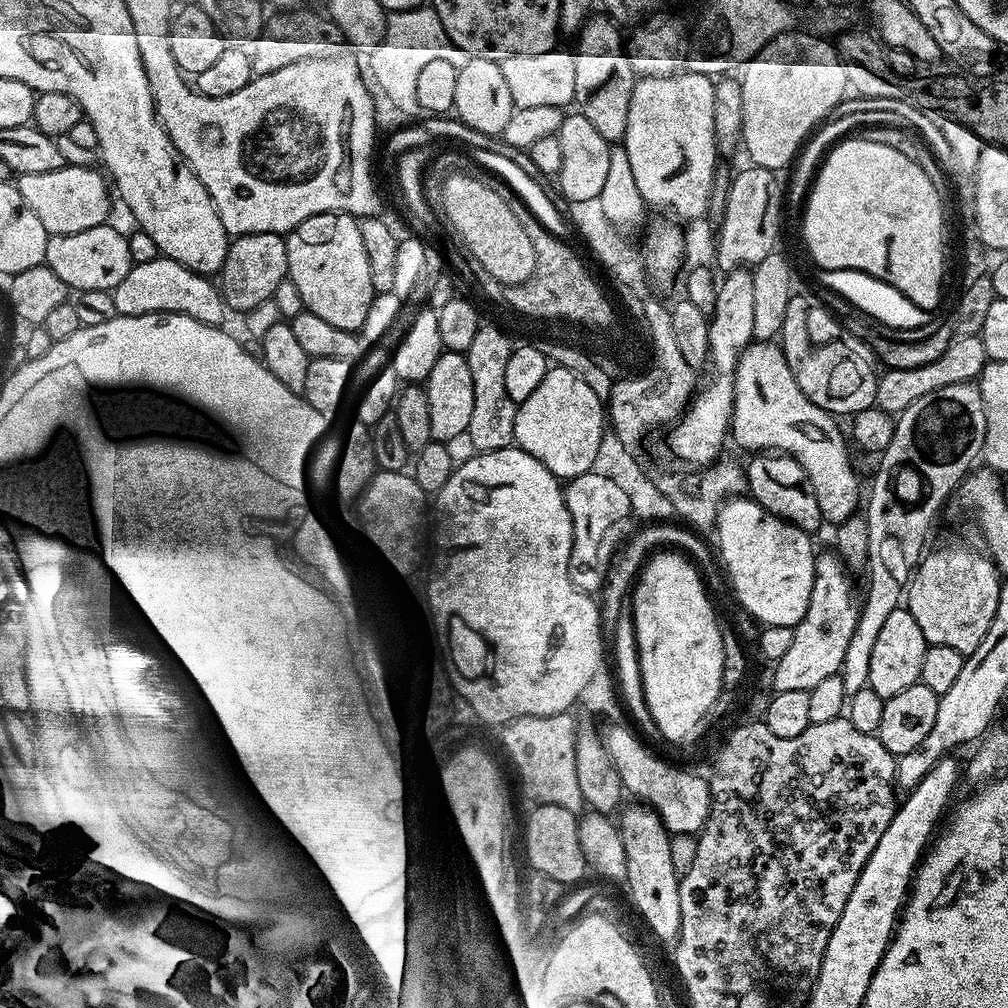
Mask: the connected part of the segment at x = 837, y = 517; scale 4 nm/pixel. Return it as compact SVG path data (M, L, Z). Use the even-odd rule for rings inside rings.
M760 342L760 392L756 392L756 396L734 396L734 402L732 403L732 427L730 429L731 439L737 440L744 448L749 448L749 453L763 454L766 452L782 452L785 456L792 456L802 466L802 470L806 470L806 474L810 478L810 486L814 486L814 498L818 498L818 510L821 517L825 521L832 520L833 525L838 525L843 520L851 520L853 516L857 515L859 506L862 504L862 488L860 492L860 480L856 477L856 472L852 469L852 456L848 453L848 448L844 445L844 436L840 433L837 417L832 413L822 410L814 402L805 400L802 390L798 386L798 382L794 378L794 374L788 369L788 363L784 357L784 349L779 343L776 342Z

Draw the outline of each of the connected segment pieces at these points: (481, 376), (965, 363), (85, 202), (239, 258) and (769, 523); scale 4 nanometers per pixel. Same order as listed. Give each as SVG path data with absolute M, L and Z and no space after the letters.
M481 323L478 334L474 334L474 342L470 342L467 350L470 378L474 378L474 415L470 417L470 426L466 433L472 439L477 453L493 452L513 447L514 422L517 405L506 390L506 362L510 362L510 354L514 347L511 340L496 324Z
M957 335L950 342L950 346L946 346L942 358L934 358L934 362L926 362L926 366L887 369L876 382L875 407L893 414L902 413L906 410L906 406L918 402L922 394L930 394L930 390L942 390L942 386L975 381L988 361L986 346L981 342L979 335Z
M65 164L64 167L53 172L23 173L15 181L15 185L22 194L26 206L30 206L34 214L38 214L38 222L42 222L45 230L53 236L61 236L67 232L77 232L90 226L98 226L109 219L110 188L105 177L99 171L96 173L94 169L95 167L82 164Z
M255 232L235 237L228 244L223 260L219 265L218 287L225 305L236 312L249 313L259 304L269 299L268 294L285 279L286 252L285 237L278 232Z
M733 498L720 507L716 515L714 532L720 535L718 556L726 569L726 576L732 579L732 588L740 604L761 625L790 626L795 628L810 606L810 590L816 577L817 549L812 549L813 537L798 526L787 524L782 518L767 512L757 500Z

